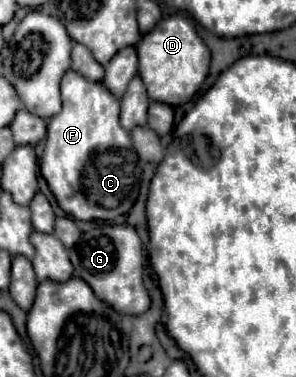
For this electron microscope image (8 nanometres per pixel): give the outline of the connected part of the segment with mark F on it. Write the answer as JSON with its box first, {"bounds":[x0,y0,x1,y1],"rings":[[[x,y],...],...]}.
{"bounds":[40,71,130,221],"rings":[[[66,71],[60,83],[62,91],[62,111],[54,115],[48,123],[46,147],[40,159],[40,173],[46,179],[50,191],[54,193],[58,205],[80,221],[92,219],[114,219],[108,211],[96,211],[82,193],[82,169],[92,151],[98,149],[130,149],[130,135],[122,129],[118,115],[120,115],[120,101],[102,87],[102,83],[94,83],[78,75],[76,71]]]}

